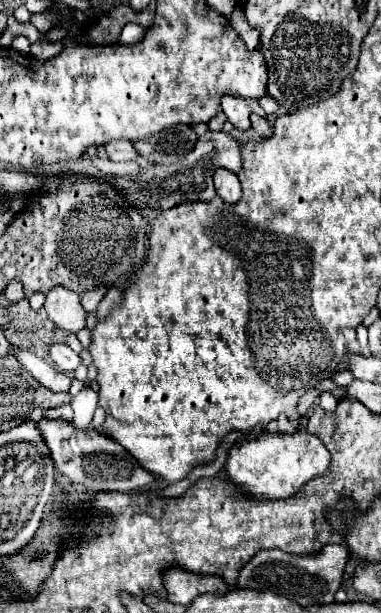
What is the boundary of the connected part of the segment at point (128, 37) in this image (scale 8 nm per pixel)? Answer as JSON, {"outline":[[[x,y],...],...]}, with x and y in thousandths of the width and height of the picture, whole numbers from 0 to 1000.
{"outline":[[[344,36],[344,39],[328,39],[312,69],[318,72],[354,72],[354,69],[365,69],[365,62],[375,62],[375,55],[381,55],[381,46]]]}

